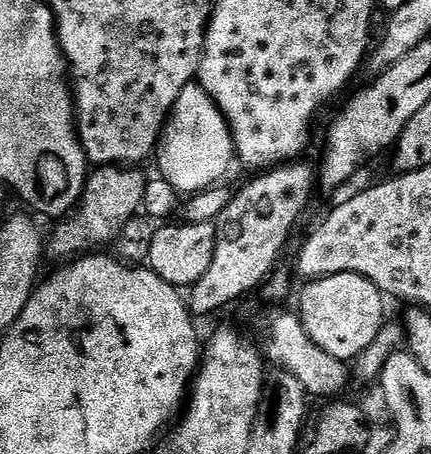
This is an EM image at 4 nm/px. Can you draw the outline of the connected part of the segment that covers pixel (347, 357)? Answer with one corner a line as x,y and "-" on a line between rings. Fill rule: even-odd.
353,273
330,275
324,279
312,279
299,295
297,314
303,323
305,333
325,353
344,361
354,361
369,345
373,345
373,337
383,327
383,302
385,296
370,281

